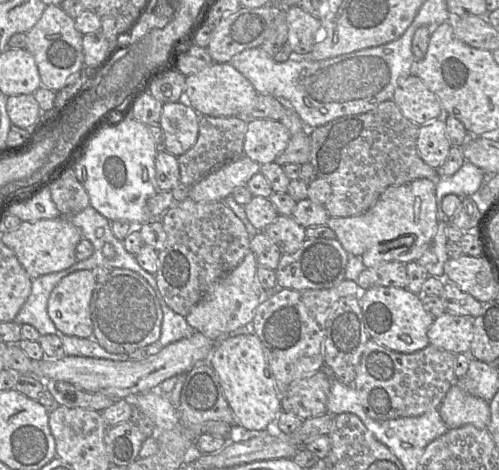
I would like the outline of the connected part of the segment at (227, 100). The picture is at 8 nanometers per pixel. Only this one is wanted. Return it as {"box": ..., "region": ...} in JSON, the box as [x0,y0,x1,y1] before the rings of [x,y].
{"box":[184,62,257,119],"region":[[[212,62],[199,72],[186,76],[184,99],[200,116],[249,119],[257,95],[253,85],[229,63]]]}

